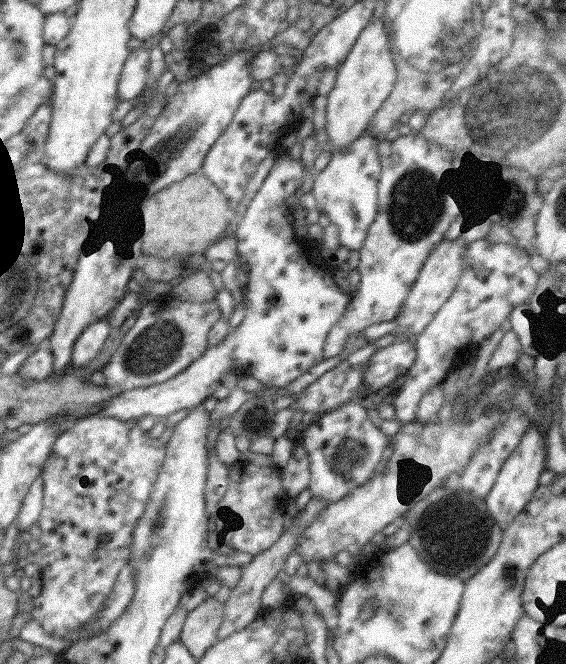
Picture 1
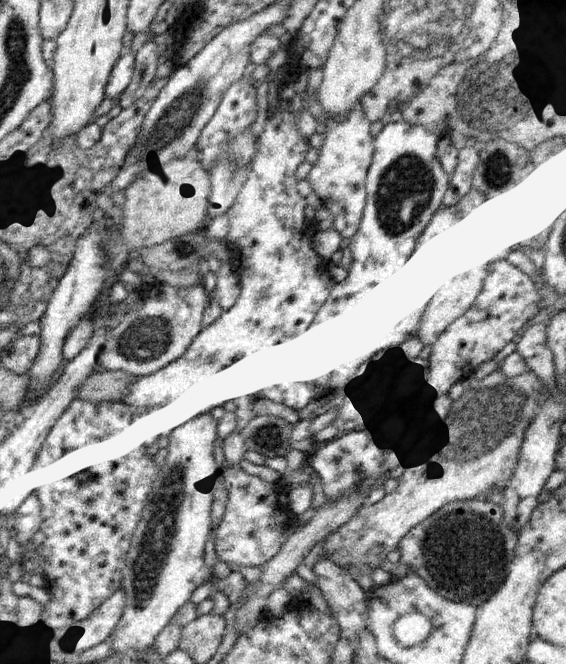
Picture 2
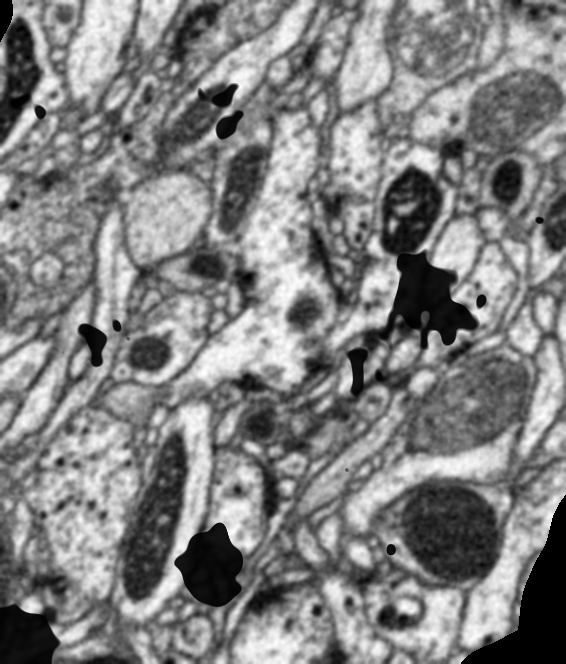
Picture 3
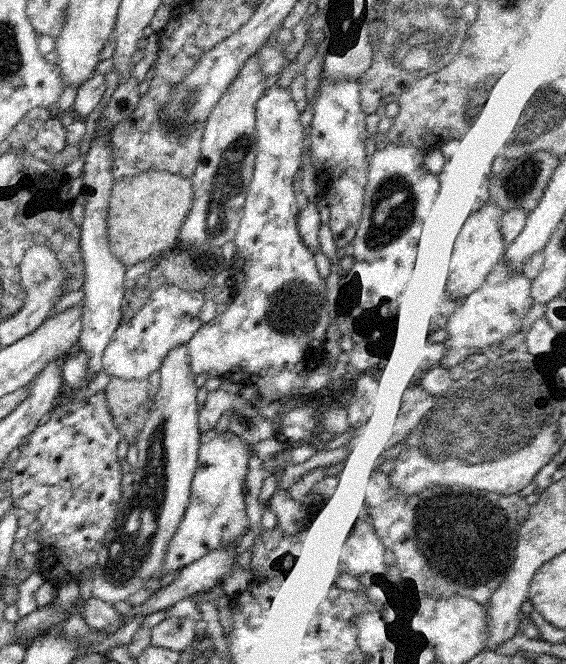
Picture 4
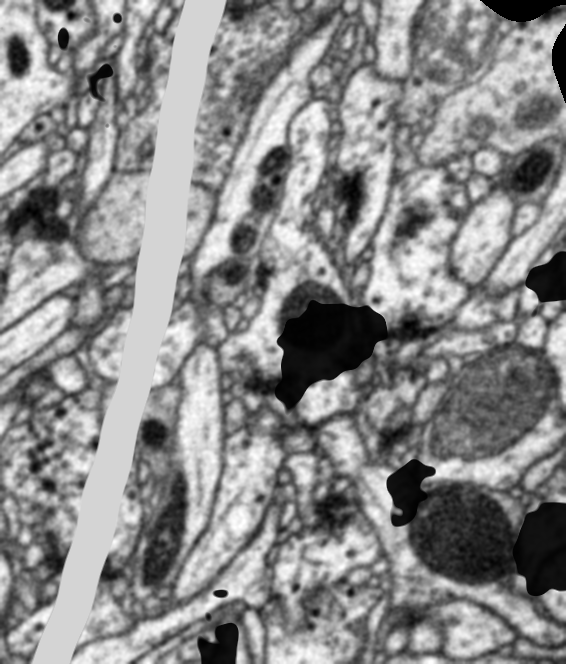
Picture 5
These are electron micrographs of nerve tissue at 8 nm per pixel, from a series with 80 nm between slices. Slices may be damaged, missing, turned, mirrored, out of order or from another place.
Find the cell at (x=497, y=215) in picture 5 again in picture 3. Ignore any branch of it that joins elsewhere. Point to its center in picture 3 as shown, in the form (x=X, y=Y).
(x=457, y=251)

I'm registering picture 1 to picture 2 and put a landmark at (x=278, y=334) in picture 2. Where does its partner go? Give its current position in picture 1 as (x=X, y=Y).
(x=287, y=349)

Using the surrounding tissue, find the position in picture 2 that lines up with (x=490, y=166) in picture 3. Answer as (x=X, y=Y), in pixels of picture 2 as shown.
(x=479, y=148)

